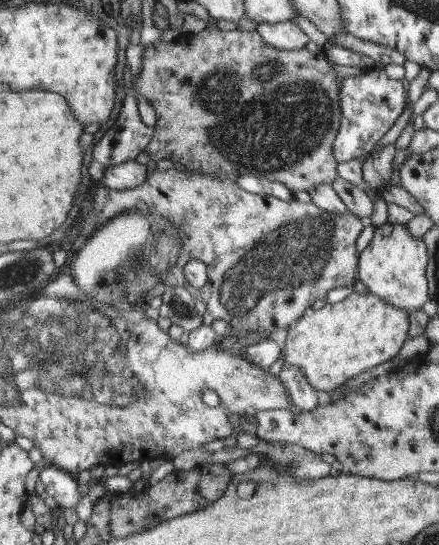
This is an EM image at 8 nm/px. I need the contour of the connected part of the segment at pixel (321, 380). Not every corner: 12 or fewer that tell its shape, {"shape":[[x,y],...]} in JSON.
{"shape":[[352,291],[288,328],[284,363],[330,392],[398,353],[408,311]]}

